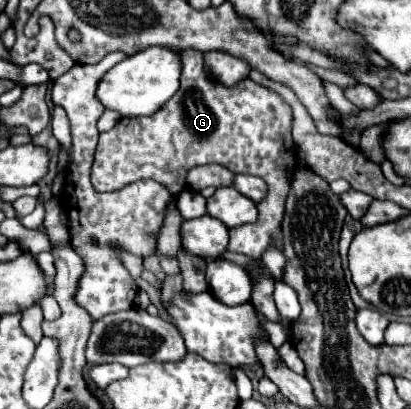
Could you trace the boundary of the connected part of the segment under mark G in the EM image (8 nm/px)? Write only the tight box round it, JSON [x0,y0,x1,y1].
[91,50,297,260]

